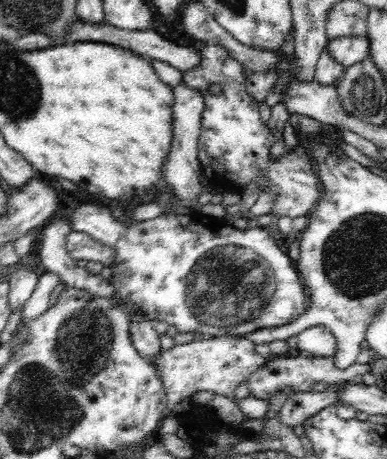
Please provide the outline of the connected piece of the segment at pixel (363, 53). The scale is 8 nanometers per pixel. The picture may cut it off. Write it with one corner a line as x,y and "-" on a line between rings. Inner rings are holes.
340,37
329,40
325,46
328,55
343,67
364,60
368,54
368,37

